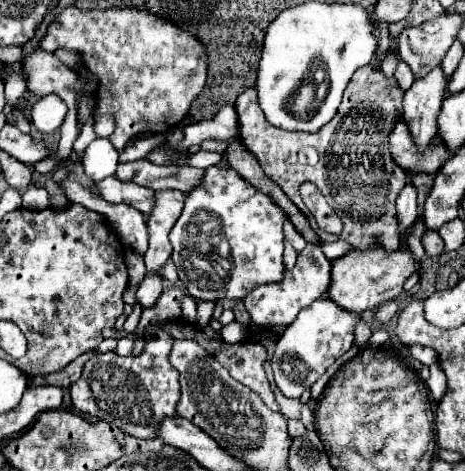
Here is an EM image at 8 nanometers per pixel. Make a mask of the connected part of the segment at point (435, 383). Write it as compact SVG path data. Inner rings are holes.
M437 363L429 365L429 371L431 371L431 377L429 377L429 381L427 381L427 387L429 387L433 399L439 401L439 399L445 395L445 387L447 387L447 383L445 383L445 373L441 371L441 367L439 367Z

